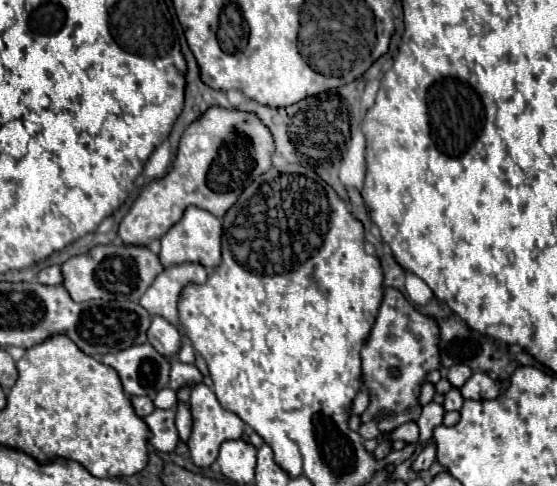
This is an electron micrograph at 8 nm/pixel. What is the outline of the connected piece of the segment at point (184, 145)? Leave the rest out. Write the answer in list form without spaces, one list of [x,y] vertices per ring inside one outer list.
[[[210,106],[180,136],[170,172],[152,180],[136,198],[130,212],[120,222],[120,238],[126,244],[148,246],[150,240],[164,236],[170,226],[182,218],[186,206],[190,204],[222,218],[242,190],[272,168],[272,154],[274,136],[254,112]]]

